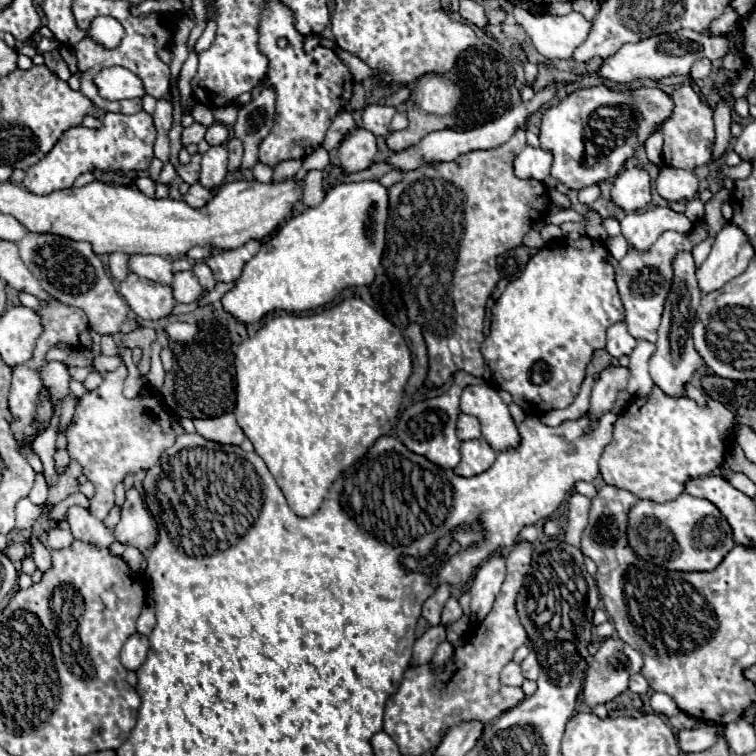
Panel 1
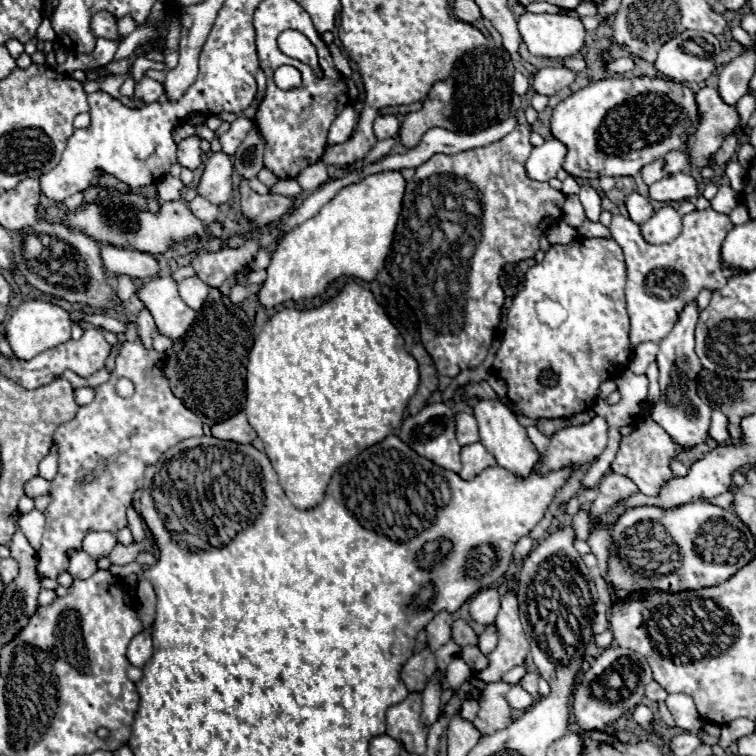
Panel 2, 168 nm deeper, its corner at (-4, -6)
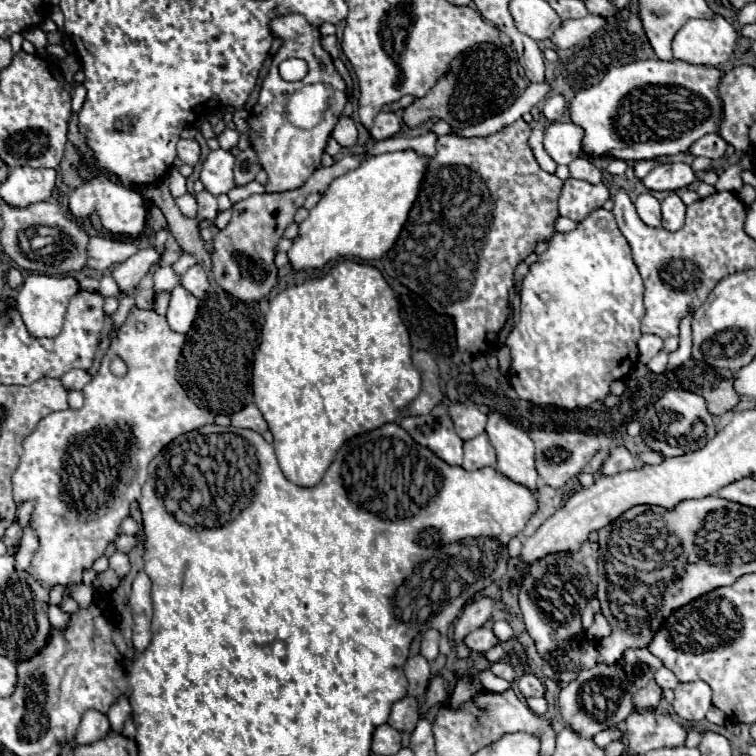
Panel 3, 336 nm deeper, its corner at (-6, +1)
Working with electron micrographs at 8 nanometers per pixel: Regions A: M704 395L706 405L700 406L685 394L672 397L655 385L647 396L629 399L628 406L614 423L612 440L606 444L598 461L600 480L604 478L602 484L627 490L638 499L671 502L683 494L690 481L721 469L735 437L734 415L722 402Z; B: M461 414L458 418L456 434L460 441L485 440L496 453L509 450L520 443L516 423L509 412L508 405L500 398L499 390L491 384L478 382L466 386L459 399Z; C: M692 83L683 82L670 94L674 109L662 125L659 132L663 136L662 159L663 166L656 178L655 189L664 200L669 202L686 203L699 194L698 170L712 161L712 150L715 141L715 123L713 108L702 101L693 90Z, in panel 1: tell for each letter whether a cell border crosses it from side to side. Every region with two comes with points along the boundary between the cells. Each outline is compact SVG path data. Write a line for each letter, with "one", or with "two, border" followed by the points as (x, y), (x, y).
A: one
B: two, border (461, 413), (473, 415), (479, 421), (483, 438)
C: two, border (663, 165), (679, 168), (695, 171)

